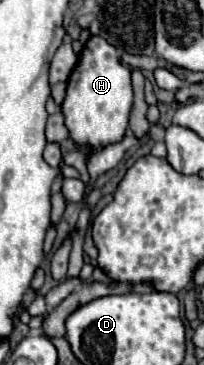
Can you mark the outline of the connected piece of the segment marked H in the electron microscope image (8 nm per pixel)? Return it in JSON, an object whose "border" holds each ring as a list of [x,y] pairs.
{"border":[[[91,36],[85,42],[79,60],[67,80],[67,94],[61,104],[65,126],[71,138],[77,144],[89,144],[93,152],[101,150],[107,144],[119,142],[127,130],[131,106],[133,106],[131,68],[121,64],[115,46],[111,46],[101,36]]]}

